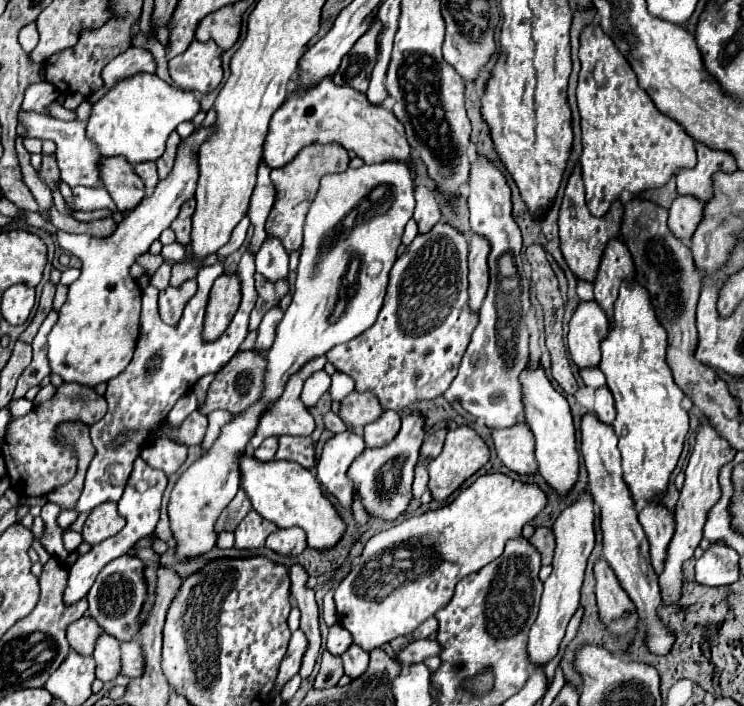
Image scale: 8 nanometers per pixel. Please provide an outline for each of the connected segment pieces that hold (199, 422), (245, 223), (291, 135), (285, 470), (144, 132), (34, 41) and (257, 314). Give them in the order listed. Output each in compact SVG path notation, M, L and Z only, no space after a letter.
M195 410L183 420L181 428L177 430L177 438L181 442L185 442L187 446L195 446L195 444L203 442L205 432L207 432L207 416L203 416L199 410Z
M245 216L237 226L235 226L235 230L233 230L233 236L231 236L231 240L217 252L221 258L225 258L227 254L231 254L231 252L235 252L241 244L243 244L243 240L245 240L245 234L247 234L247 228L251 226L251 220L249 220L249 216Z
M323 78L303 92L293 90L287 96L271 118L263 158L271 168L281 168L293 160L303 146L315 142L337 142L345 150L353 150L365 164L377 164L379 160L403 160L409 164L411 158L403 124L383 106L371 104L363 92L355 92L355 88L349 86L337 86L331 78Z
M251 454L239 456L239 468L241 468L241 488L249 496L253 508L269 522L277 524L279 528L289 528L289 526L303 528L307 532L307 544L311 548L329 550L339 542L345 524L337 516L333 504L323 496L319 482L311 474L311 470L295 462L279 462L279 460L261 462Z
M137 72L121 78L115 86L93 104L87 138L99 148L101 156L125 156L129 164L157 160L165 152L167 136L177 124L191 120L199 112L193 92L163 82L157 74Z
M35 24L23 26L21 32L19 32L18 41L27 54L32 52L39 42L37 26L35 26Z
M255 274L255 288L259 292L259 298L257 298L257 304L251 312L251 328L249 330L255 330L261 324L265 312L269 308L277 306L279 300L289 292L289 278L281 278L277 282L271 282L265 276Z

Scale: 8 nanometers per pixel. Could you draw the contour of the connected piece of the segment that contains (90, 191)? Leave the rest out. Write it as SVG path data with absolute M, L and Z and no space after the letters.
M75 186L73 196L75 196L75 202L67 204L67 208L71 208L71 210L91 212L91 210L99 210L99 208L109 208L109 210L117 211L109 192L105 188L101 188L101 186L99 188Z

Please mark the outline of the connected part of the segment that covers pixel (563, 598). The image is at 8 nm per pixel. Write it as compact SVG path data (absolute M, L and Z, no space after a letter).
M583 490L575 502L571 502L553 522L553 536L555 536L555 554L553 554L553 572L545 580L545 590L541 598L541 608L535 624L529 632L529 646L527 652L533 664L547 664L559 650L559 644L565 636L565 628L579 606L579 594L583 586L583 574L587 566L587 558L595 546L595 506L589 490Z

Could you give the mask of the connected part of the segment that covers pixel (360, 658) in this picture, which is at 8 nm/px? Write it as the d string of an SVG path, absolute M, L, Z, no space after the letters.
M351 644L341 658L345 664L345 674L349 674L351 678L361 676L369 664L369 652L365 652L359 644Z

